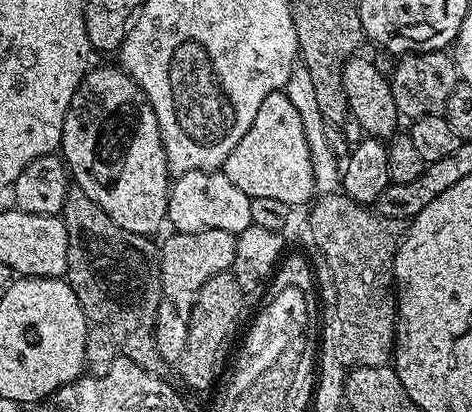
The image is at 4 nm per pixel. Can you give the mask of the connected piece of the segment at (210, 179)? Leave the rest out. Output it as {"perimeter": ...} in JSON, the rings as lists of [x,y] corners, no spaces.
{"perimeter":[[[197,169],[177,174],[170,186],[170,198],[166,204],[166,221],[174,224],[180,233],[195,233],[205,229],[219,229],[232,234],[240,234],[254,224],[250,198],[232,184],[221,171]]]}

